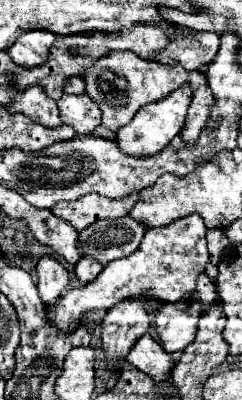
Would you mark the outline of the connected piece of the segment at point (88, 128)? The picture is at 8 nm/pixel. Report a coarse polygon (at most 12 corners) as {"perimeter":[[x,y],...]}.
{"perimeter":[[87,94],[59,98],[61,122],[77,134],[101,124],[101,112]]}

